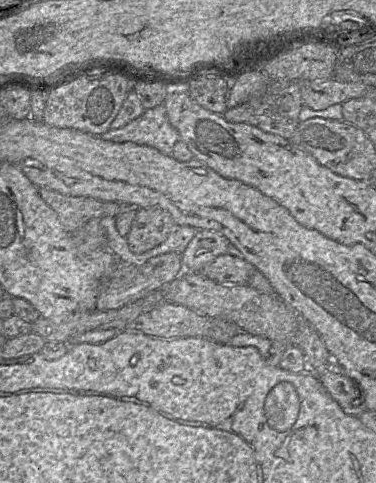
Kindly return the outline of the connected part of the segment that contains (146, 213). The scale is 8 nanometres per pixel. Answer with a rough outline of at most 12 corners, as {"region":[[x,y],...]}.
{"region":[[160,207],[137,208],[125,236],[141,254],[159,245],[174,225]]}

